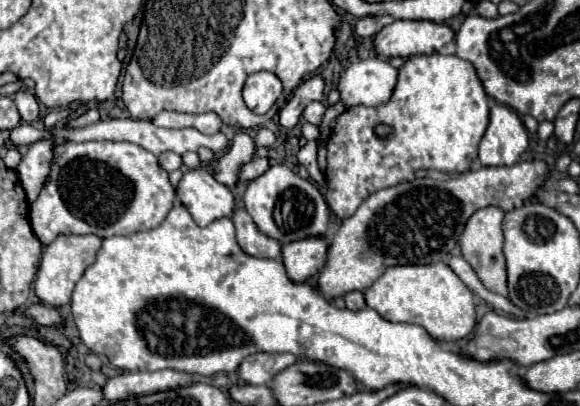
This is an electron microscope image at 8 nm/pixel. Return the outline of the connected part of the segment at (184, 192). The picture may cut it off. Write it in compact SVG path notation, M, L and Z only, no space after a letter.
M206 168L188 170L176 190L198 226L208 226L234 212L234 194L224 184L216 182Z

